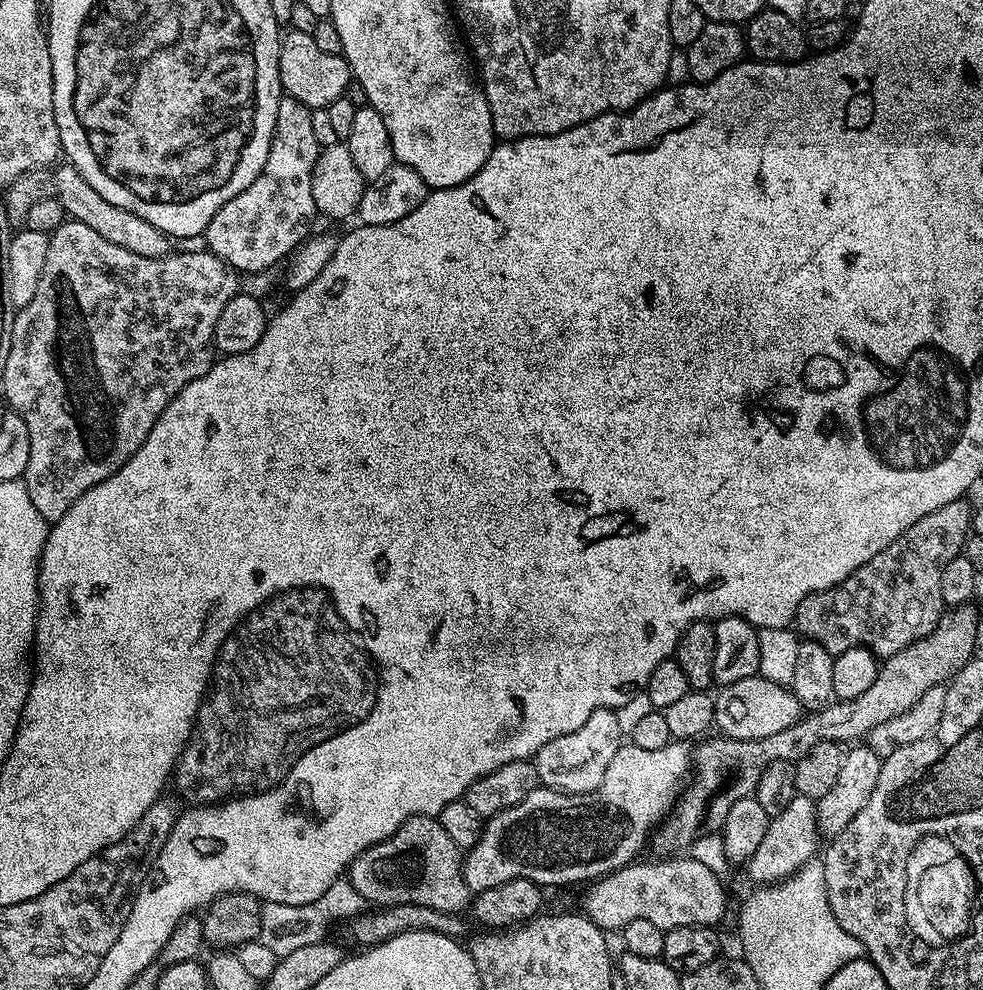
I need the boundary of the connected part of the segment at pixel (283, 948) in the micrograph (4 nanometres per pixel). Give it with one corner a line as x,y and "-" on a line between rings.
345,877
337,879
321,898
315,899
313,903
306,903
302,907
265,901
261,905
263,928
260,931
259,941
279,958
298,950
299,947
317,944
327,937
326,932
332,924
351,921
365,911
367,906
367,901
358,894
358,890
355,890

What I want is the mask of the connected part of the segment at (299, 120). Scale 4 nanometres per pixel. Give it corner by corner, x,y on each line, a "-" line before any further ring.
281,95
266,166
262,166
258,178
254,178
242,194
230,198
230,202
210,218
203,243
207,251
225,260
237,273
267,273
283,256
295,253
313,231
312,223
318,220
318,213
312,193
312,171
322,149
318,138
314,138
311,117
311,108
293,96

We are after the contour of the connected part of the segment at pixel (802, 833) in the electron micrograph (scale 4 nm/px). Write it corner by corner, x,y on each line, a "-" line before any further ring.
798,794
792,799
790,806
782,810
782,814
771,817
769,828
759,843
758,850
754,851
746,863
748,876
753,880
753,885
776,884
779,880
795,874
807,860
817,855
821,847
820,840
822,841
822,833
816,819
816,801

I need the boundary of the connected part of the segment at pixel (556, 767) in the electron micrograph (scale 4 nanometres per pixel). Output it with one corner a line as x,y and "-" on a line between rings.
599,708
573,730
570,734
562,734
562,738
554,738
542,746
534,757
538,770
540,784
545,788
553,788
555,792
570,792
574,796
583,796
586,792
595,792
596,788
606,778
606,769
614,754
618,754
622,743
618,718
610,708

